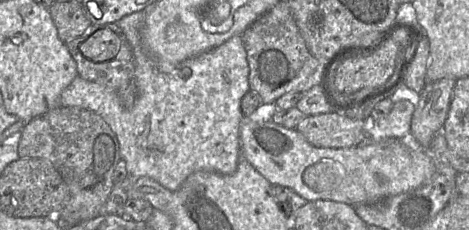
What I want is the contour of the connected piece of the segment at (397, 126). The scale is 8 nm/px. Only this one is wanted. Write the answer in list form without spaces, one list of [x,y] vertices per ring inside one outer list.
[[[407,100],[393,103],[392,109],[386,117],[374,123],[369,123],[369,133],[372,135],[372,141],[409,139],[414,109],[415,106]]]

